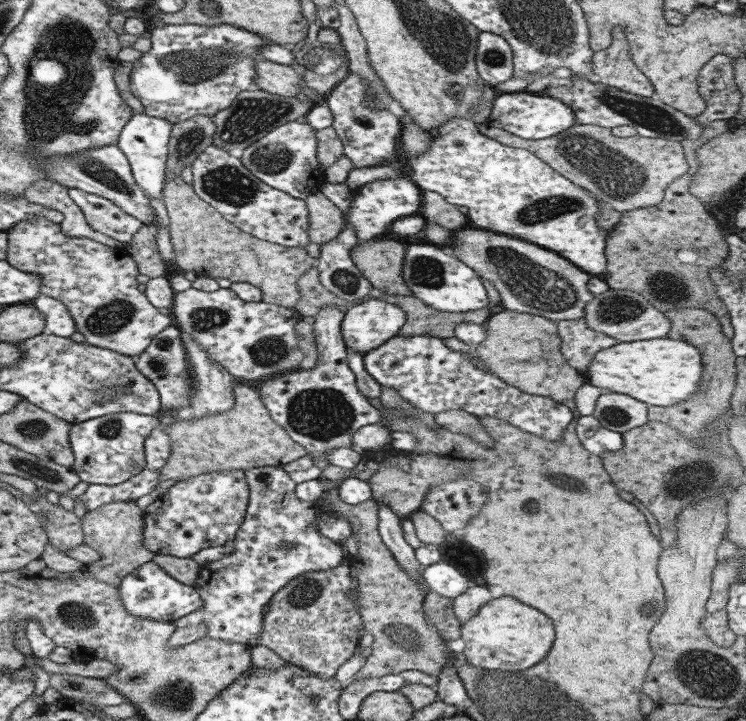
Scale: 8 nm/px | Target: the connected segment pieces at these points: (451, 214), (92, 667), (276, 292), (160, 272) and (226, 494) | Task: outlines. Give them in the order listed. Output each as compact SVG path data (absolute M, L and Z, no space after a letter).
M423 191L420 214L428 223L439 224L450 232L470 225L467 215L436 192Z
M33 655L36 664L43 666L46 672L53 674L69 674L70 676L84 676L86 678L102 679L105 676L111 675L117 668L115 664L107 660L91 660L78 662L74 660L73 663L56 663L47 658L40 658Z
M165 170L165 185L163 188L164 198L163 202L167 208L167 213L169 217L169 229L171 230L171 244L174 248L175 260L178 269L183 273L194 272L198 277L210 277L210 278L224 278L230 280L232 283L250 283L254 286L257 286L262 292L262 302L274 304L277 306L282 306L288 309L294 309L298 301L300 301L300 289L299 289L299 279L302 275L306 275L306 272L310 271L312 267L316 266L318 260L312 258L310 254L305 250L305 248L288 248L286 246L280 246L278 244L272 244L270 242L259 240L250 234L238 230L238 227L235 224L232 224L230 221L227 221L213 206L210 206L205 200L202 200L193 189L193 186L186 183L181 175L176 175L171 179L166 179L166 170Z
M145 229L138 230L124 249L137 263L139 274L148 276L149 279L167 276L168 267L160 258L156 239L154 235L147 234Z
M244 469L201 474L170 486L143 514L143 545L154 554L190 558L205 548L232 541L244 522L250 489Z

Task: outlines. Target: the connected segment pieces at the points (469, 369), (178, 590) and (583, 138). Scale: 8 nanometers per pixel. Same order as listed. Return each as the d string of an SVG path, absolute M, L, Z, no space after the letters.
M399 333L389 338L382 346L366 353L364 366L374 381L382 387L398 391L403 400L418 411L437 415L447 410L465 410L478 418L484 415L493 416L549 441L557 441L563 435L564 429L573 421L573 410L566 405L545 396L522 392L494 374L478 370L472 361L466 353L450 349L442 338L434 338L433 334L408 336Z
M153 560L139 566L127 574L119 587L119 593L126 610L143 619L154 619L162 622L171 622L202 608L203 602L198 591L172 578Z
M490 122L476 125L488 138L506 146L533 152L569 181L590 191L597 200L622 214L656 206L665 197L665 190L671 182L686 174L692 162L683 151L681 142L638 134L620 138L612 134L611 128L598 125L575 124L560 134L540 140L520 138L507 130L490 125Z

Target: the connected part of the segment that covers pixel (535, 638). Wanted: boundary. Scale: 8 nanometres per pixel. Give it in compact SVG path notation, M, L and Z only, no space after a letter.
M510 596L492 598L486 602L472 618L462 624L460 632L465 644L462 656L466 663L478 669L508 670L512 673L538 664L554 642L552 620L536 608L530 608Z

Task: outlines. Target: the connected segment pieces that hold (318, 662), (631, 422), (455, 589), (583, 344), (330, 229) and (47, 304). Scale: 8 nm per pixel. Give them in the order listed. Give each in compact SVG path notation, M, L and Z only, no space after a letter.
M350 560L328 570L313 570L293 578L266 604L257 644L274 650L280 658L301 666L319 677L329 679L359 646L358 630L364 629L357 611L357 598L348 599L346 591L357 586L355 567Z
M601 393L597 398L593 415L602 426L617 433L642 426L649 421L649 404L620 393Z
M440 561L422 567L422 578L424 578L430 591L448 598L456 598L467 588L474 587L474 584L456 567Z
M583 318L557 321L557 333L561 336L561 353L574 368L583 376L586 383L588 366L594 354L618 344L620 341L607 334L592 330L586 326Z
M321 191L310 194L304 199L308 209L308 236L310 242L320 245L320 248L337 238L345 225L343 212Z
M39 294L31 305L44 316L44 334L68 338L77 331L71 313L62 302L58 302L50 296Z

